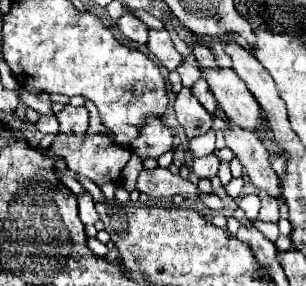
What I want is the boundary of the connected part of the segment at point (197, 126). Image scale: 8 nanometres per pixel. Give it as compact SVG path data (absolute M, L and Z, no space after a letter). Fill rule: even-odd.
M186 87L176 95L174 111L188 139L204 135L206 131L212 129L212 115L200 103L196 103L196 97Z

